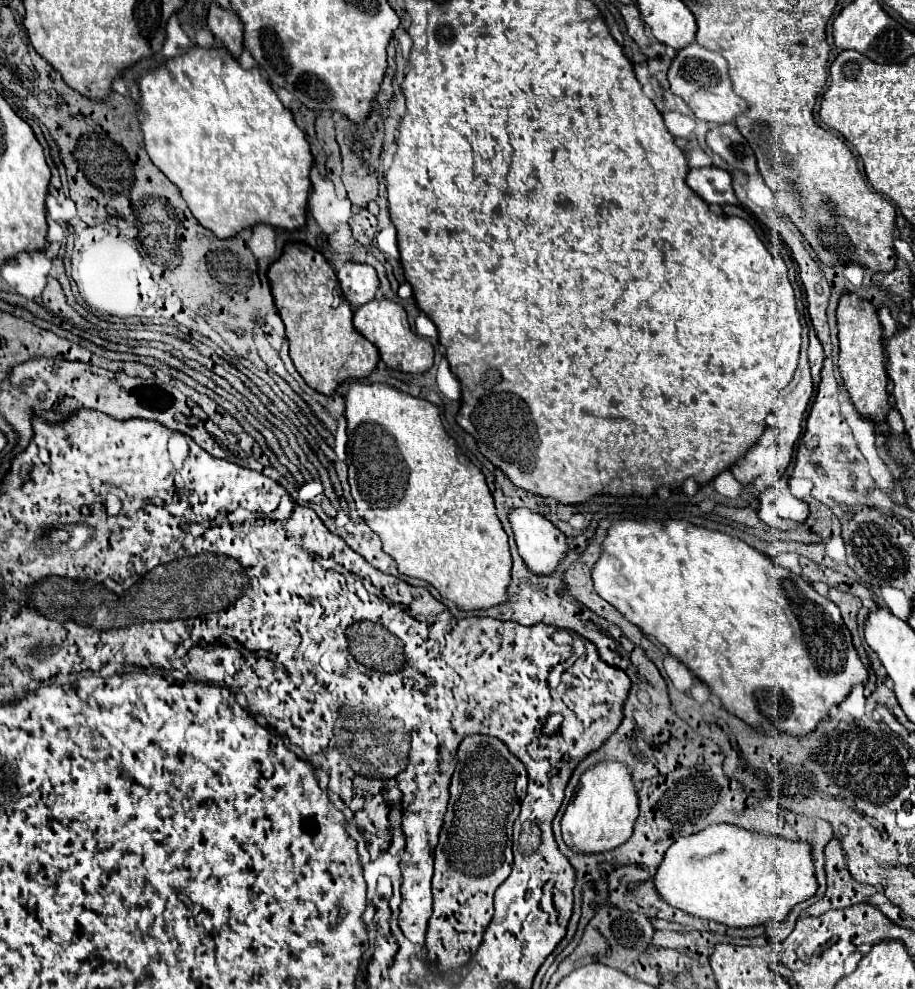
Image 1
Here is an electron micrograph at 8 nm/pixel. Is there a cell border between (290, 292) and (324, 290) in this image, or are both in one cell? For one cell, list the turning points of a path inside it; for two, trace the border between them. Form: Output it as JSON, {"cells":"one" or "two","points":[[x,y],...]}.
{"cells":"one","points":[[300,297]]}

